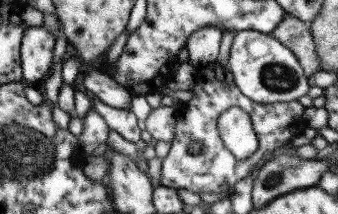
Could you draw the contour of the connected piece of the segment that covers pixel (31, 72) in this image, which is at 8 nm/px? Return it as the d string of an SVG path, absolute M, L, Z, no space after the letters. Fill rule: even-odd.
M30 26L25 30L20 44L20 64L24 80L35 83L48 76L55 40L54 35L43 26Z

